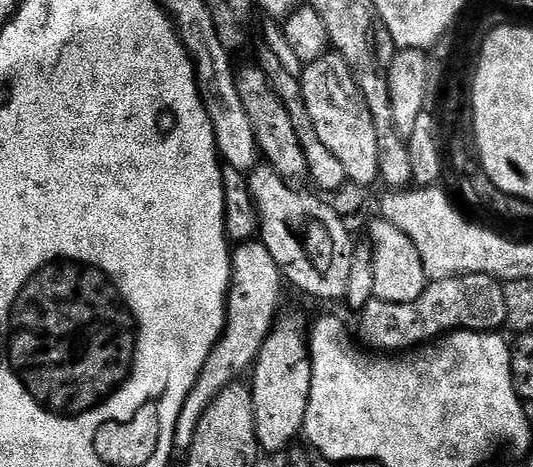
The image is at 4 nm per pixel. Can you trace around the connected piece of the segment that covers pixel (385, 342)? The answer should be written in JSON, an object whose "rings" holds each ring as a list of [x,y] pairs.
{"rings":[[[453,276],[427,283],[420,298],[407,304],[370,299],[356,318],[357,339],[367,349],[378,354],[398,354],[437,341],[452,332],[492,332],[501,329],[506,323],[506,307],[502,284],[493,276]]]}

